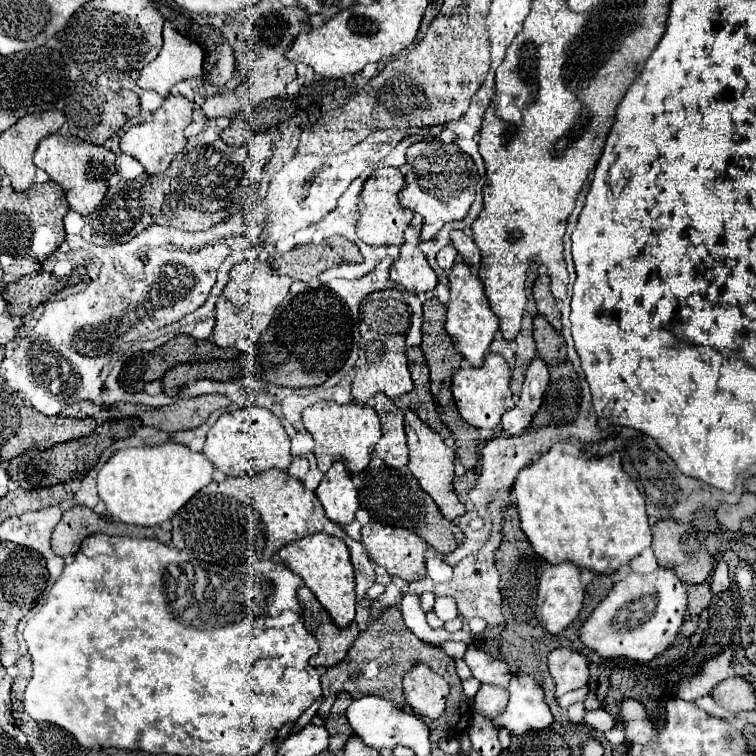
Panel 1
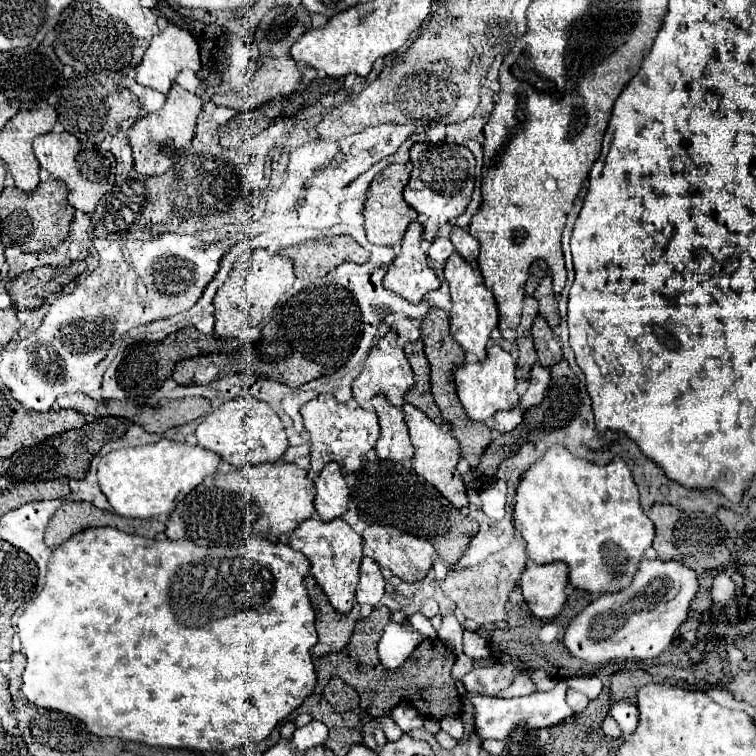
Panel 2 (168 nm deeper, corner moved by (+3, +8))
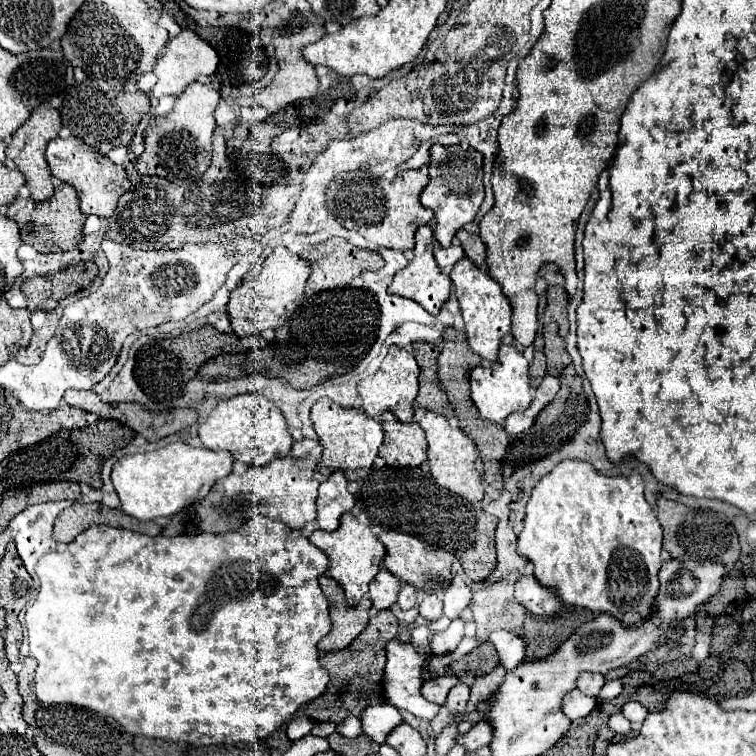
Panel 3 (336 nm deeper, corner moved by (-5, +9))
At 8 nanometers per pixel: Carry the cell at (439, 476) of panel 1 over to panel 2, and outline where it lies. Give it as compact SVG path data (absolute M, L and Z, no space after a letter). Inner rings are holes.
M403 404L403 412L405 412L405 424L409 426L409 436L411 436L411 444L415 448L415 456L413 456L413 468L415 472L425 478L429 484L433 484L455 508L463 508L467 506L467 496L465 496L465 486L461 482L461 476L457 474L455 466L459 460L459 442L443 432L433 420L429 420L421 410L417 410L411 404Z

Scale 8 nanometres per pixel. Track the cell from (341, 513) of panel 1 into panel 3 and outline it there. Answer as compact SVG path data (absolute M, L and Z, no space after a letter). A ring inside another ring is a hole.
M341 471L329 475L327 481L319 485L317 497L317 523L323 531L335 531L343 513L351 511L355 505L347 491L347 479Z

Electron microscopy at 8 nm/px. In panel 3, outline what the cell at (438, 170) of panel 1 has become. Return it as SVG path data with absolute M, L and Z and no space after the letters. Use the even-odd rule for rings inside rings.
M459 145L431 147L431 165L429 165L429 185L421 193L423 207L435 213L435 239L441 247L449 247L455 233L475 219L479 205L485 197L483 191L483 155L475 149L461 149Z

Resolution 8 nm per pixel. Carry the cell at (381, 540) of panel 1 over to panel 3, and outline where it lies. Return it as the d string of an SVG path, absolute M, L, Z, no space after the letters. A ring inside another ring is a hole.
M395 531L381 533L379 539L387 549L383 565L401 581L407 581L415 589L423 589L423 591L429 591L429 593L445 589L451 583L451 579L453 579L453 567L451 565L455 561L453 553L439 549L439 547L431 547L429 543L425 543L417 537L411 537L411 535L405 535L405 533L395 533Z

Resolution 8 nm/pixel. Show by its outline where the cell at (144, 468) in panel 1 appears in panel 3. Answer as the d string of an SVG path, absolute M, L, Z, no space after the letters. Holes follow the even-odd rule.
M177 441L157 451L121 457L113 467L111 479L121 499L121 511L135 519L151 521L157 517L169 517L183 507L201 501L217 479L223 479L231 473L231 465L233 457L229 451L211 451L201 447L197 449Z

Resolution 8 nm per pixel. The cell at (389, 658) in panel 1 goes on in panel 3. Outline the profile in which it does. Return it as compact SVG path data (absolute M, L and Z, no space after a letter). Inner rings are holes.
M385 609L379 611L377 617L369 621L365 631L345 649L331 651L321 657L321 665L327 669L331 677L331 685L335 691L325 691L317 701L307 703L297 711L297 715L305 715L313 721L333 721L341 723L349 715L361 715L361 711L373 703L381 703L383 699L383 667L385 667L385 645L391 639L391 631L397 631L397 617Z

